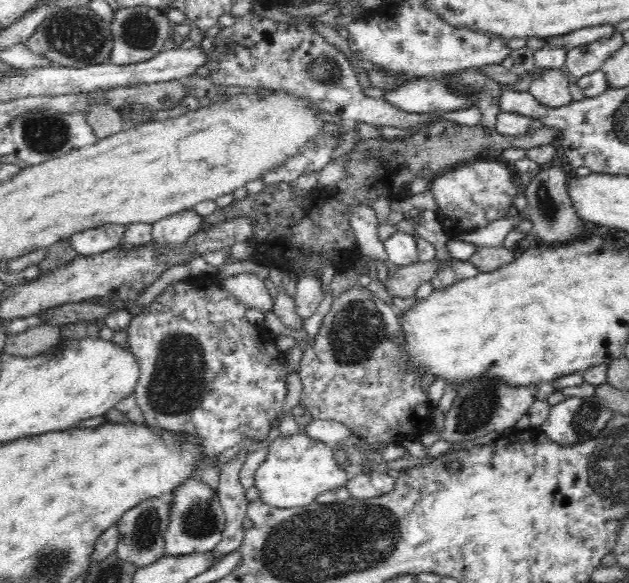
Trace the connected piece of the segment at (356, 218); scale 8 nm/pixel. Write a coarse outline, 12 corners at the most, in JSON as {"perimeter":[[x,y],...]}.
{"perimeter":[[365,204],[349,220],[361,252],[377,266],[389,260],[377,235],[379,220]]}

